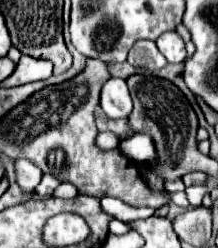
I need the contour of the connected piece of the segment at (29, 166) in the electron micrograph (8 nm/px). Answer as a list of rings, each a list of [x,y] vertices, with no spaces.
[[[16,160],[16,178],[24,192],[34,192],[34,188],[42,180],[42,170],[30,160]]]

